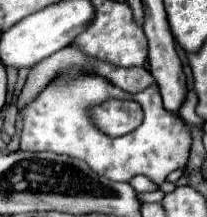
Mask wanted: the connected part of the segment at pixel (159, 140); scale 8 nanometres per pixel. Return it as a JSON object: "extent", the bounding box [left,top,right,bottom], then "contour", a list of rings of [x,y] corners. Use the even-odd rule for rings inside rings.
{"extent":[21,76,191,182],"contour":[[[81,76],[81,78],[75,78],[71,82],[51,82],[43,92],[41,96],[37,96],[33,102],[29,102],[27,106],[21,108],[23,112],[23,134],[21,134],[21,148],[23,150],[51,150],[51,152],[59,152],[59,154],[69,154],[73,158],[79,158],[79,160],[85,160],[89,164],[91,170],[95,170],[97,174],[101,176],[107,176],[107,178],[117,178],[117,180],[129,180],[131,176],[137,176],[137,174],[143,174],[143,176],[149,176],[149,180],[153,182],[165,182],[167,174],[177,170],[177,168],[185,168],[187,164],[187,158],[189,158],[189,148],[191,148],[191,130],[189,126],[177,116],[177,114],[171,114],[166,111],[162,105],[162,98],[159,98],[159,92],[157,92],[157,98],[141,98],[143,94],[129,94],[121,88],[117,88],[115,84],[111,84],[107,78],[103,76],[95,76],[95,78],[87,78],[87,76]],[[105,98],[121,98],[121,100],[135,100],[141,104],[143,112],[145,112],[145,120],[143,124],[129,132],[127,136],[121,136],[121,138],[109,138],[105,136],[103,132],[99,132],[87,118],[87,110],[91,104],[99,104],[103,102]]]}

